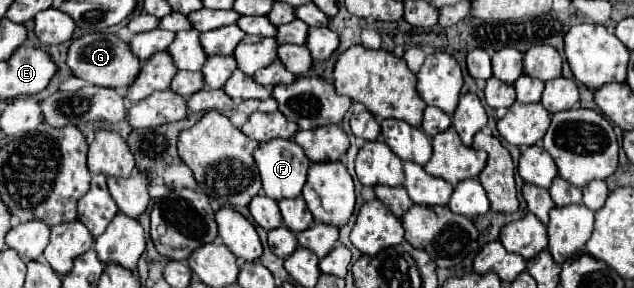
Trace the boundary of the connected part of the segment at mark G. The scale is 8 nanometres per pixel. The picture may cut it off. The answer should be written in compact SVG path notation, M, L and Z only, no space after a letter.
M94 32L82 38L76 38L68 48L66 64L72 68L74 76L84 78L88 84L116 88L116 94L124 97L132 80L136 80L142 68L142 62L136 60L136 56L132 56L128 42L120 40L116 34L110 34L110 32Z

